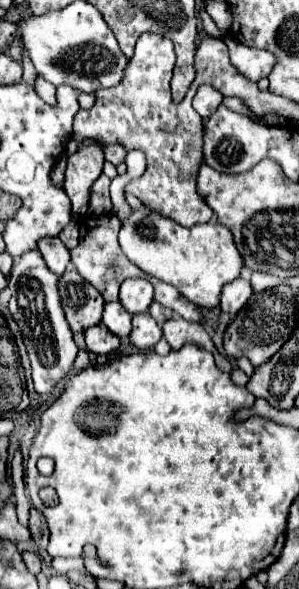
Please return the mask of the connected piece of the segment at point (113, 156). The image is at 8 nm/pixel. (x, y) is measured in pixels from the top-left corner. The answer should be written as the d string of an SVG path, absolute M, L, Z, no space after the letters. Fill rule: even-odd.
M107 144L105 146L105 158L113 166L119 166L121 162L125 162L125 156L127 156L127 150L121 144Z

